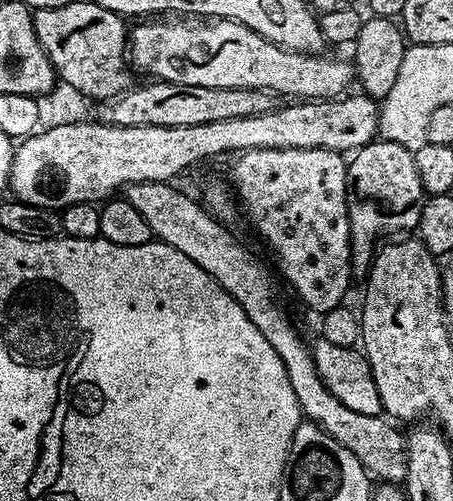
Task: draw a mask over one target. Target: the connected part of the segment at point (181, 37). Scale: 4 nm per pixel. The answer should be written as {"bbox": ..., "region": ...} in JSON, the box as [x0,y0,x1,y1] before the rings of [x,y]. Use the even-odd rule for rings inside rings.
{"bbox":[130,18,354,101],"region":[[[176,18],[173,24],[152,24],[156,22],[140,22],[130,32],[130,64],[133,69],[141,68],[149,72],[149,77],[166,84],[182,86],[222,86],[223,88],[258,88],[261,92],[275,94],[284,98],[303,98],[305,101],[340,98],[354,84],[354,68],[344,60],[335,60],[329,54],[309,54],[292,52],[264,40],[254,30],[242,26],[233,20],[217,20],[211,22],[189,22],[184,18]]]}

